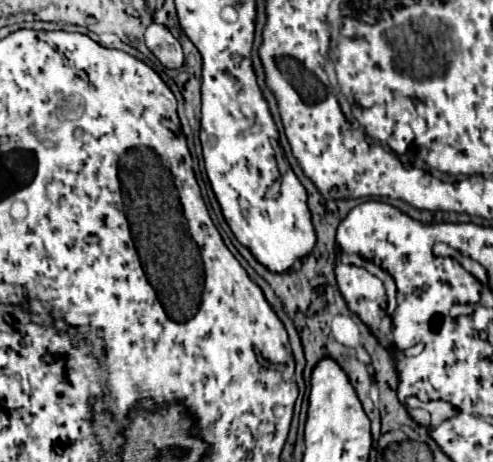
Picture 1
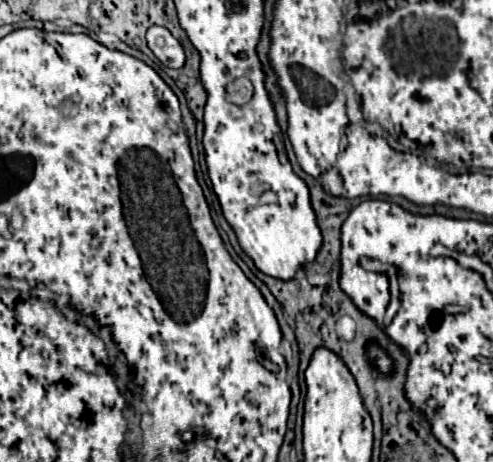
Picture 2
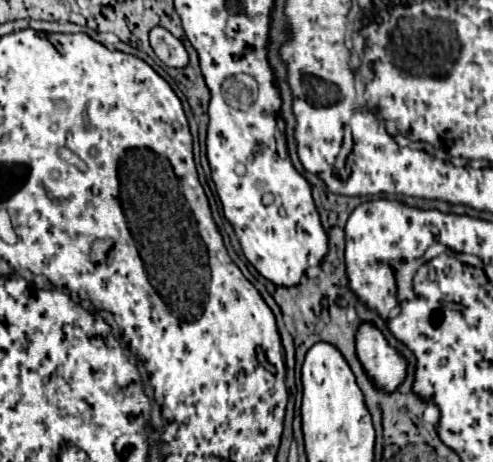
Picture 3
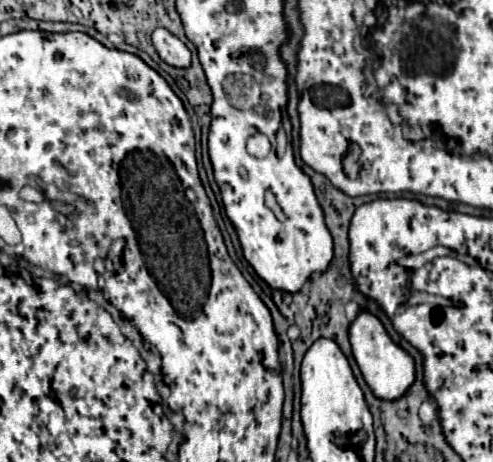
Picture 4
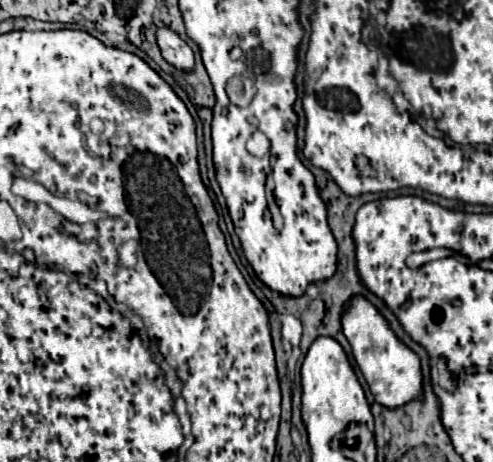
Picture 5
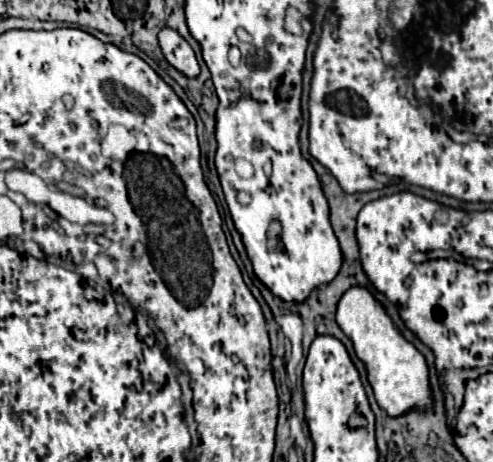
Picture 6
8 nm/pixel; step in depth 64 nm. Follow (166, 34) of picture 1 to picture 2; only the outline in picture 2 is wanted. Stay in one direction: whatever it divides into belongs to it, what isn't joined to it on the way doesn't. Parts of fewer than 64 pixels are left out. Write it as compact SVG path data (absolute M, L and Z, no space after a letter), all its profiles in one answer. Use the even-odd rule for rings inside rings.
M150 26L148 34L148 48L154 52L154 56L168 68L182 68L184 66L184 50L180 42L164 28L164 26Z

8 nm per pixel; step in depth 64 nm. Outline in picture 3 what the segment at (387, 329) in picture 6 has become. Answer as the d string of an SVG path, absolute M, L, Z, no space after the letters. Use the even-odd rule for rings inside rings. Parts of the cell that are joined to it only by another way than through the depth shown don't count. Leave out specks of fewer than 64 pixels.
M362 324L356 336L356 350L364 370L378 388L384 392L394 392L402 384L406 376L406 360L388 346L378 328L372 324Z

